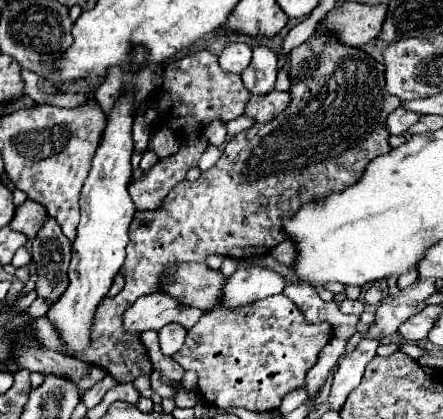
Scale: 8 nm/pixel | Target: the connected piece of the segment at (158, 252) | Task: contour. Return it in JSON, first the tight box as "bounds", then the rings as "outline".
{"bounds":[79,31,401,383],"outline":[[[313,31],[313,35],[311,35],[303,45],[291,49],[291,53],[289,53],[289,65],[285,67],[285,71],[289,73],[289,81],[291,81],[291,89],[289,89],[289,93],[291,93],[291,105],[289,105],[279,117],[275,117],[275,119],[269,121],[269,123],[255,123],[251,129],[237,133],[237,135],[227,143],[221,159],[215,163],[215,167],[211,167],[209,171],[203,171],[201,177],[199,177],[197,181],[193,181],[193,183],[189,183],[187,179],[181,181],[181,183],[177,183],[177,185],[169,191],[169,195],[163,199],[163,203],[161,203],[157,209],[137,211],[137,213],[135,213],[133,223],[131,223],[131,227],[129,227],[129,239],[131,239],[131,243],[127,245],[127,257],[125,257],[125,263],[123,263],[123,267],[121,267],[121,273],[125,275],[125,287],[121,289],[121,293],[119,293],[117,297],[105,299],[105,301],[97,307],[95,323],[93,323],[93,331],[91,331],[91,347],[89,347],[87,351],[79,353],[79,357],[81,357],[83,361],[93,363],[93,365],[99,365],[99,367],[105,369],[107,373],[111,373],[119,383],[131,383],[131,381],[133,381],[135,377],[139,377],[139,375],[151,375],[153,365],[151,365],[151,361],[147,359],[147,353],[145,353],[147,349],[143,347],[139,335],[125,333],[121,315],[123,315],[123,311],[125,311],[127,307],[131,307],[131,303],[135,303],[137,297],[155,293],[155,291],[159,289],[159,277],[161,277],[161,273],[167,269],[167,265],[171,265],[171,261],[173,261],[173,263],[175,263],[175,261],[205,261],[205,257],[207,257],[209,253],[223,255],[223,257],[233,257],[233,259],[253,257],[253,255],[257,255],[255,251],[261,251],[261,255],[265,255],[265,253],[269,253],[275,245],[279,245],[279,243],[283,241],[281,221],[283,221],[283,215],[285,215],[289,209],[299,209],[297,205],[301,205],[303,201],[315,201],[317,197],[321,199],[321,197],[325,197],[325,195],[329,195],[329,193],[347,189],[349,185],[353,185],[355,181],[359,181],[359,177],[363,175],[365,167],[367,167],[375,157],[391,151],[391,147],[389,147],[389,143],[387,143],[389,133],[387,133],[385,119],[387,119],[387,115],[389,115],[391,111],[395,111],[395,109],[401,105],[401,101],[399,101],[399,97],[387,93],[387,89],[385,89],[385,77],[383,77],[383,75],[385,75],[385,69],[383,69],[373,57],[369,57],[365,51],[361,51],[361,49],[357,49],[357,47],[347,47],[347,45],[343,45],[331,31]]]}

